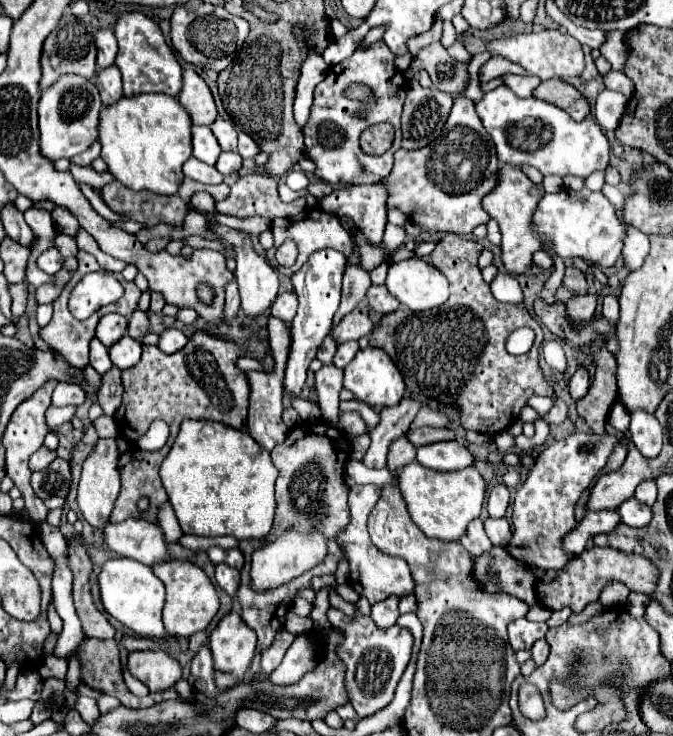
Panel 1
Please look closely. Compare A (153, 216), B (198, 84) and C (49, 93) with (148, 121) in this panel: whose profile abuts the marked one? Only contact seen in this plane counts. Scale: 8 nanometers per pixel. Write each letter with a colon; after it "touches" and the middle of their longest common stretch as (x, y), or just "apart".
A: touches (148, 190)
B: touches (184, 109)
C: touches (101, 108)

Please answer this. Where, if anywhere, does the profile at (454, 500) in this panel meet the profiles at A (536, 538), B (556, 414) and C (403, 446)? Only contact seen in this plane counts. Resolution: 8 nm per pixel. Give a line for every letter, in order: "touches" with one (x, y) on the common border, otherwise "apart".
A: apart
B: apart
C: touches (405, 465)

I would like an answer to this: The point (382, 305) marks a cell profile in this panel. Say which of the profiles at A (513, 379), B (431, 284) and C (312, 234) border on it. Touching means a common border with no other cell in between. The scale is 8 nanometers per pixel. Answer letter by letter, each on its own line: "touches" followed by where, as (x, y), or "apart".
A: touches (390, 312)
B: touches (392, 294)
C: apart

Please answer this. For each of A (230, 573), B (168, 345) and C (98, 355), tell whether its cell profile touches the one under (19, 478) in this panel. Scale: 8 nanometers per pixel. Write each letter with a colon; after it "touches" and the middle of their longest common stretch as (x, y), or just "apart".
A: apart
B: apart
C: apart

